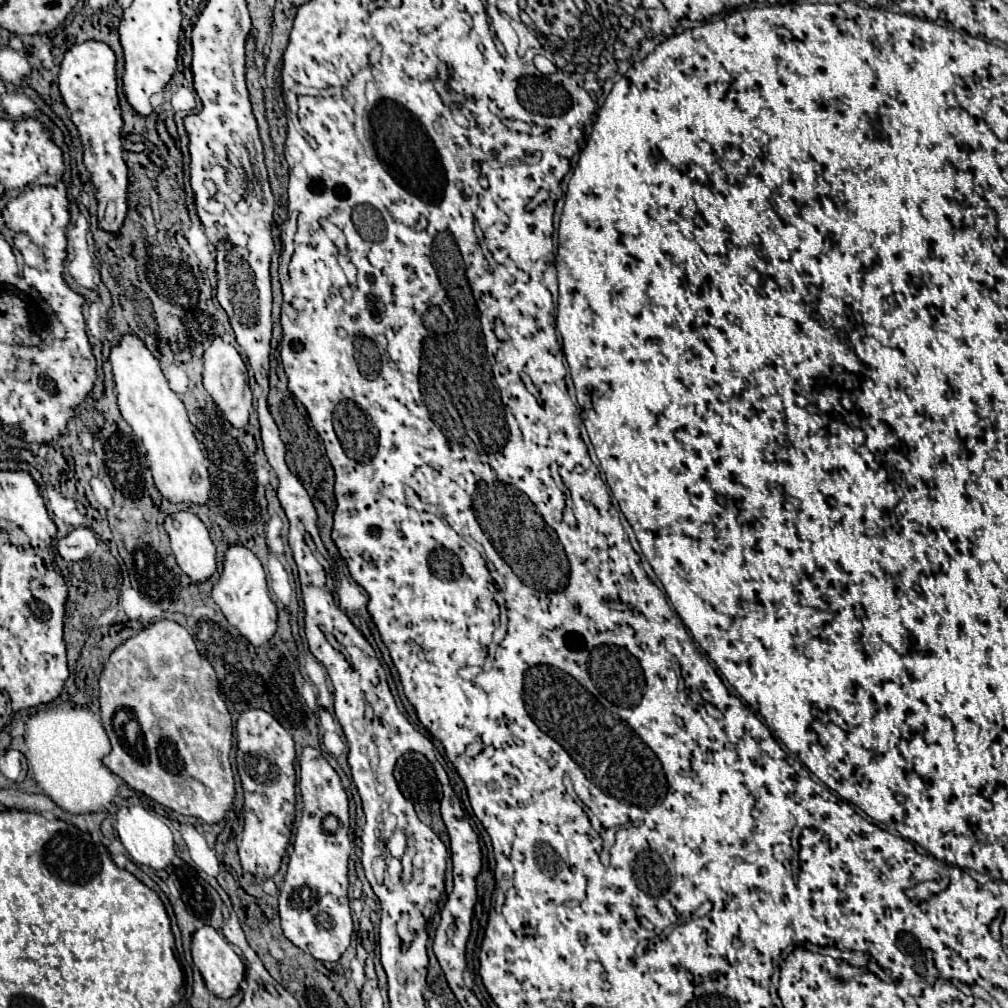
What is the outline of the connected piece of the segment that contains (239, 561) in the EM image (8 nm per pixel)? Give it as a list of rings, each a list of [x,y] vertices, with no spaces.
[[[230,544],[218,582],[212,588],[212,600],[220,606],[226,620],[254,646],[262,646],[276,632],[276,608],[266,586],[266,572],[258,556],[242,544]]]

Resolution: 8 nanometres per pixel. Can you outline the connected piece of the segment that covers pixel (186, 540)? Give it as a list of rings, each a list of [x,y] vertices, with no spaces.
[[[190,510],[172,512],[164,520],[178,566],[192,580],[204,582],[216,570],[216,548],[204,522]]]

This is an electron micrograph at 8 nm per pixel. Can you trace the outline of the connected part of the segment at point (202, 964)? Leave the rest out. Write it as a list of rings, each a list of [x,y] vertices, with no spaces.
[[[202,926],[192,936],[192,960],[214,996],[230,998],[240,990],[244,966],[226,938],[212,926]]]

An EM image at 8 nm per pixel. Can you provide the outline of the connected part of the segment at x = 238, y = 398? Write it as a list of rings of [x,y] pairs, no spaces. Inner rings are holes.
[[[214,338],[212,346],[204,352],[204,388],[212,396],[214,404],[218,410],[224,414],[224,418],[234,426],[234,428],[244,428],[248,424],[250,408],[252,408],[252,392],[248,386],[248,374],[246,374],[246,364],[236,352],[236,348],[222,338]]]

